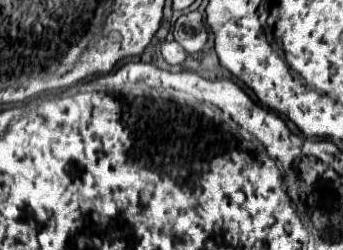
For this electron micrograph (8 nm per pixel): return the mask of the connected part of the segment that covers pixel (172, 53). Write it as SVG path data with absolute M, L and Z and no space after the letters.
M163 41L161 43L161 55L163 55L163 59L167 61L167 63L171 63L171 65L179 65L183 59L185 59L185 49L179 45L179 43L175 43L175 41Z

